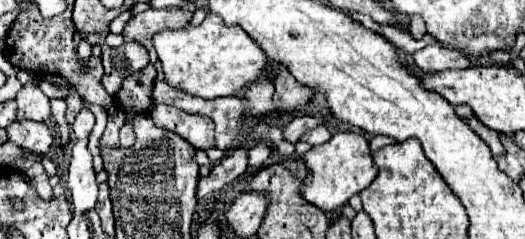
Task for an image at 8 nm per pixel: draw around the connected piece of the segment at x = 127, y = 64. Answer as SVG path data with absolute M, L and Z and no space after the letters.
M125 42L119 48L103 50L101 58L105 68L103 86L111 96L115 96L127 76L143 70L149 64L149 54L139 42Z

